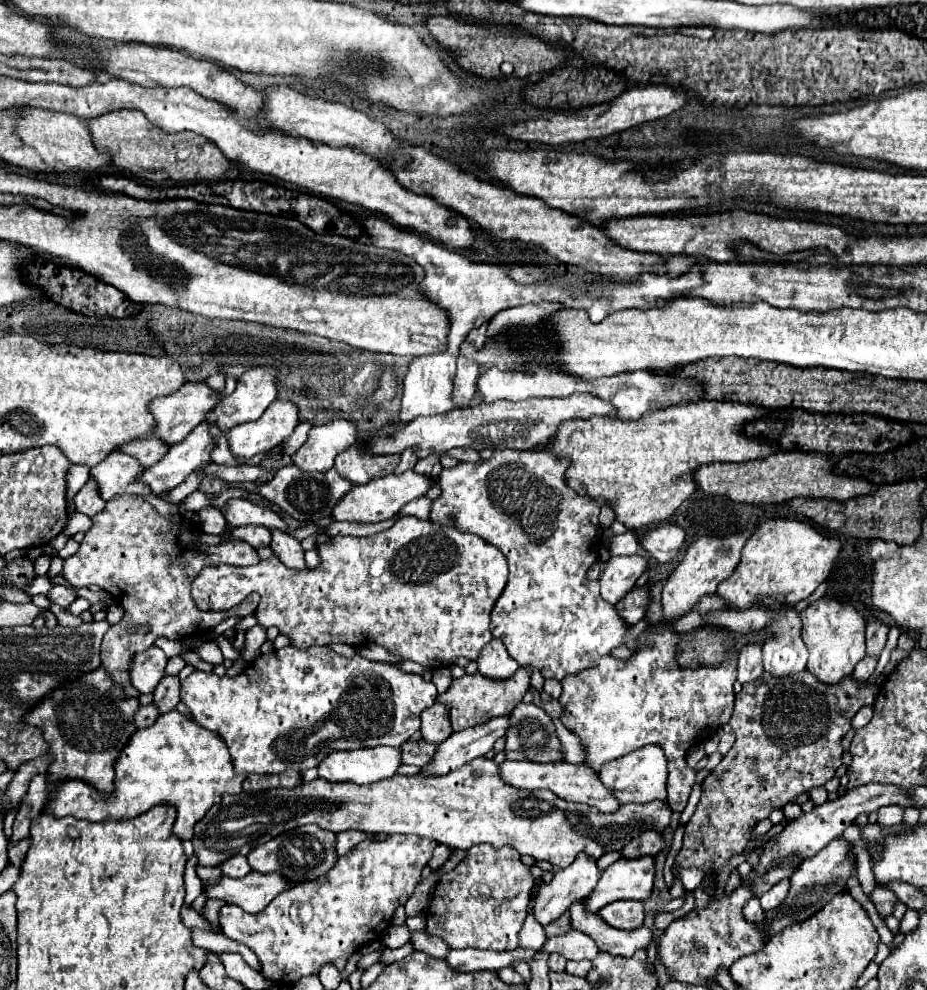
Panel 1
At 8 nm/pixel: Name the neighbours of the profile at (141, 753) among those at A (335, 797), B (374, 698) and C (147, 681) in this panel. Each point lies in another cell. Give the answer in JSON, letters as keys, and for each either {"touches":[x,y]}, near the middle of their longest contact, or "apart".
{"A":{"touches":[210,808]},"B":{"touches":[222,740]},"C":"apart"}

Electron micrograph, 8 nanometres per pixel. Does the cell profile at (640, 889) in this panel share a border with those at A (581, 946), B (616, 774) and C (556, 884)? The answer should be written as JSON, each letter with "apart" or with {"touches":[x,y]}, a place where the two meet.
{"A":"apart","B":"apart","C":{"touches":[594,886]}}

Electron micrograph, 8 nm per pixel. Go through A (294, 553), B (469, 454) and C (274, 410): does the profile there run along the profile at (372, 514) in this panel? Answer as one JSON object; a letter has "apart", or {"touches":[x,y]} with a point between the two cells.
{"A":"apart","B":"apart","C":"apart"}

